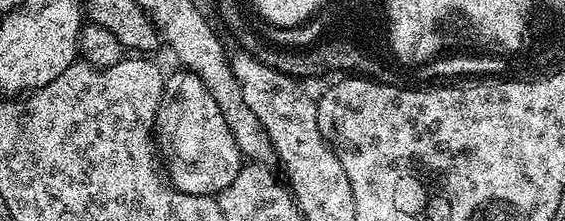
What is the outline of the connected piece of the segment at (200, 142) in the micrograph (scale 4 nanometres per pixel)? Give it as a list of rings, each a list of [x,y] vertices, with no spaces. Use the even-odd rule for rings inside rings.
[[[185,70],[177,71],[166,76],[166,91],[162,94],[162,105],[158,107],[154,123],[154,139],[164,161],[164,172],[174,188],[184,194],[217,197],[219,192],[232,186],[232,178],[240,174],[244,157],[220,106],[216,104],[216,98],[212,98],[212,94],[208,92],[208,86],[204,86],[204,82],[200,82],[196,74]]]

